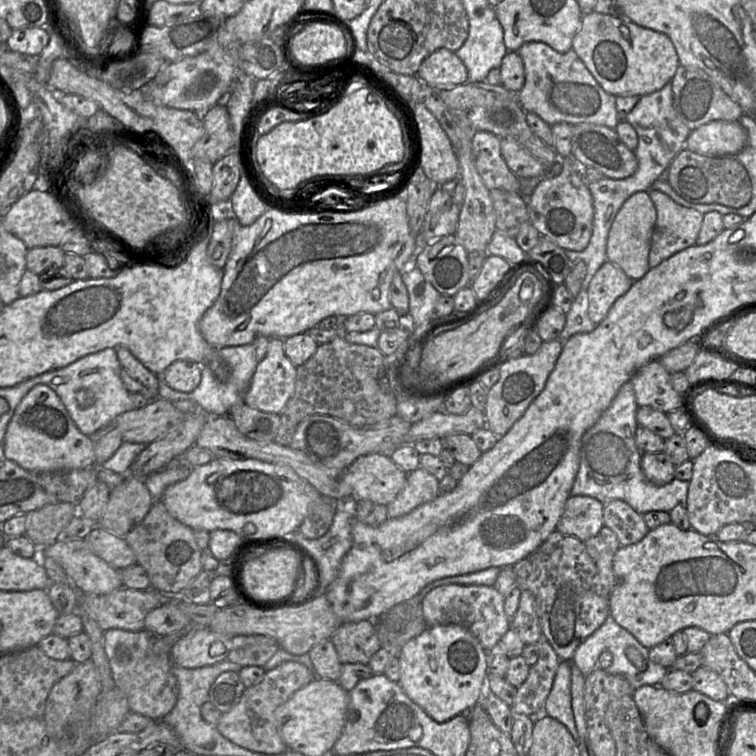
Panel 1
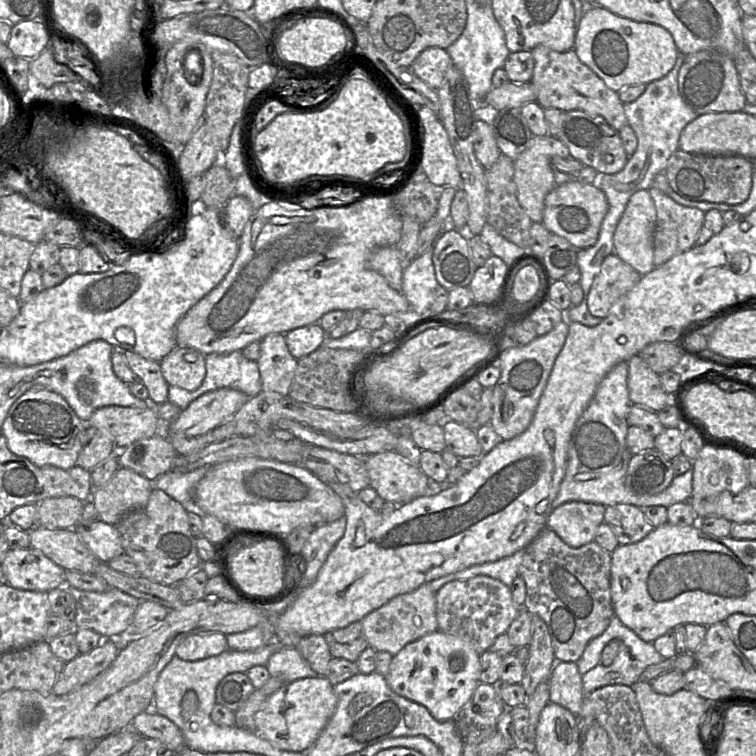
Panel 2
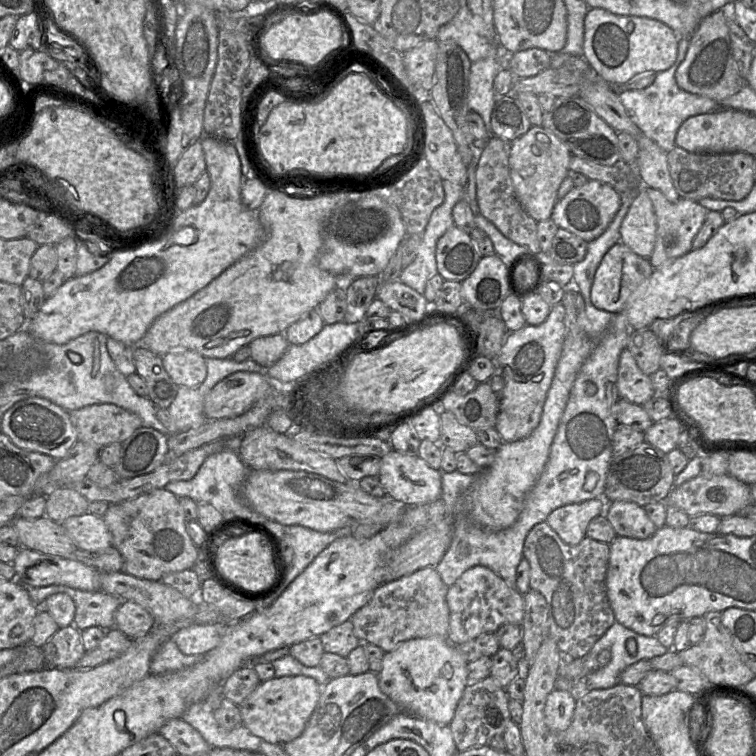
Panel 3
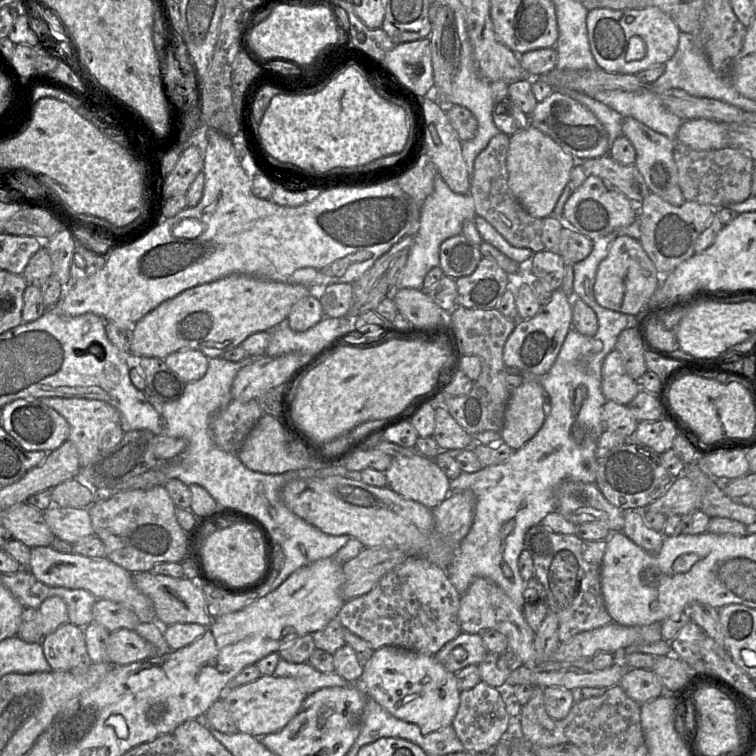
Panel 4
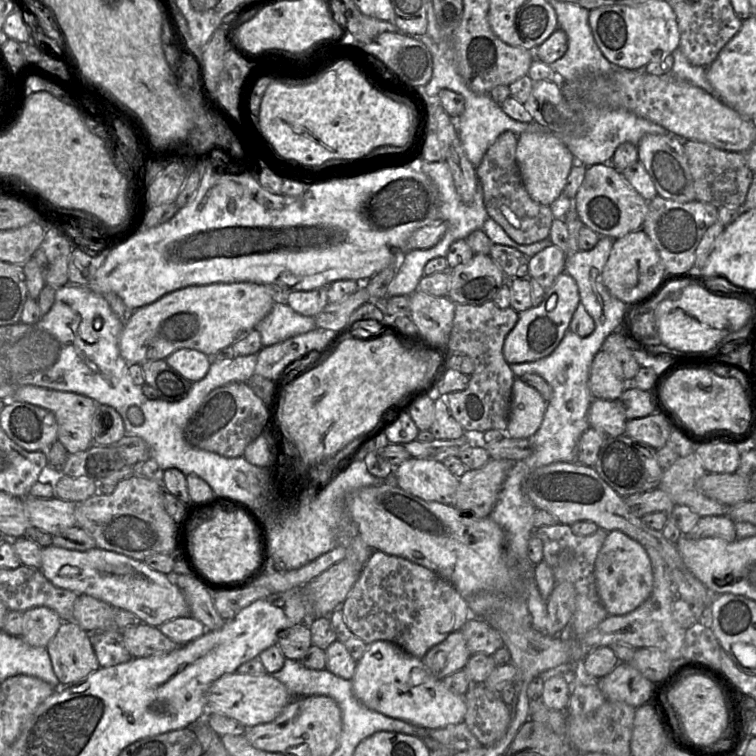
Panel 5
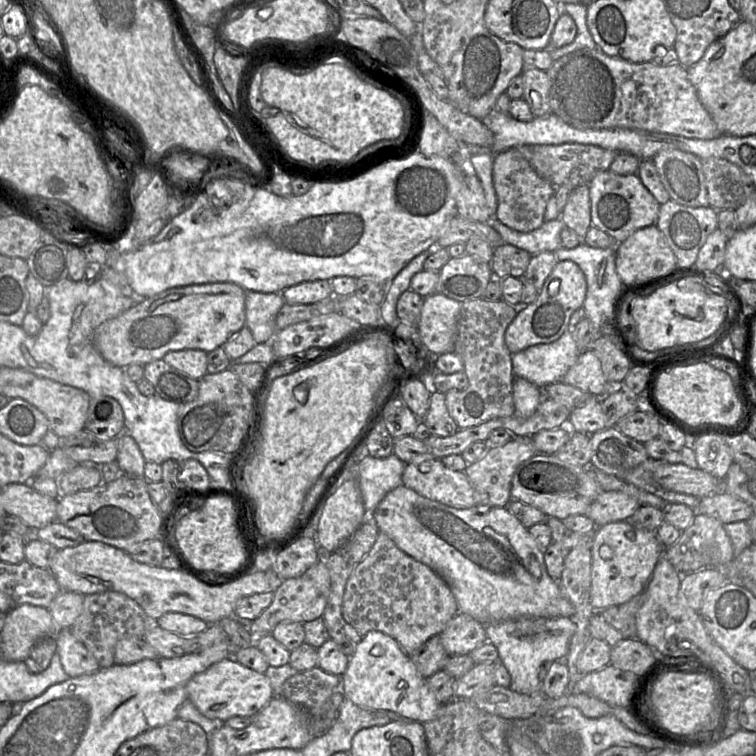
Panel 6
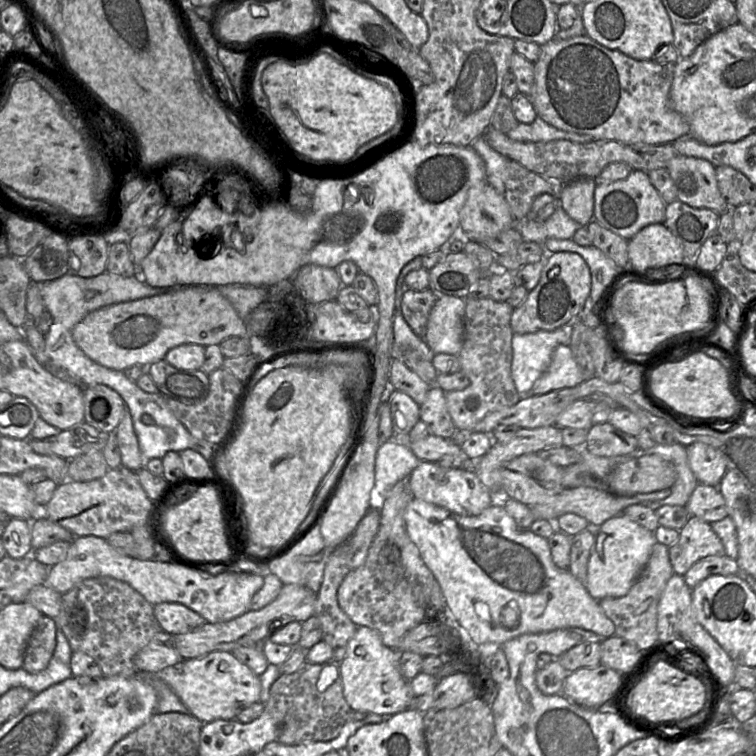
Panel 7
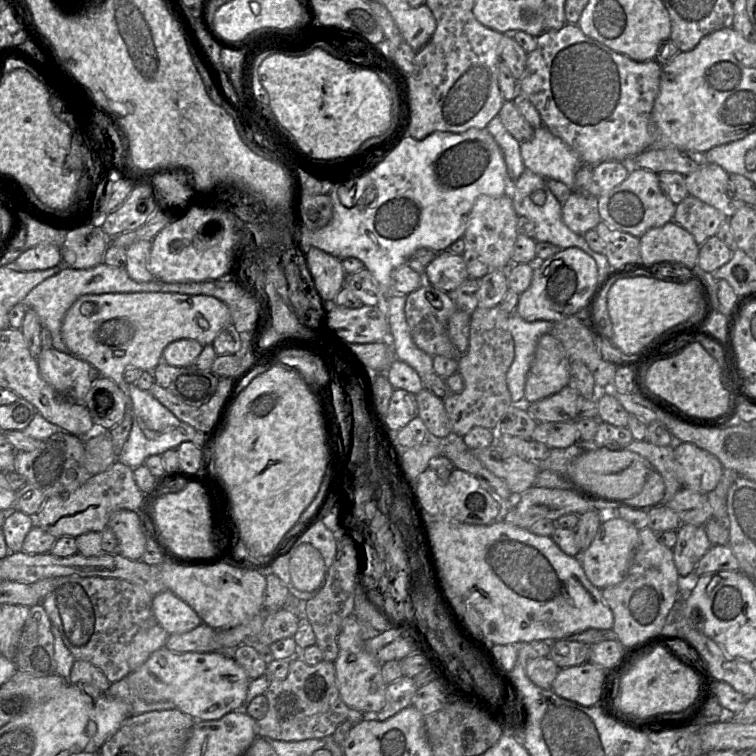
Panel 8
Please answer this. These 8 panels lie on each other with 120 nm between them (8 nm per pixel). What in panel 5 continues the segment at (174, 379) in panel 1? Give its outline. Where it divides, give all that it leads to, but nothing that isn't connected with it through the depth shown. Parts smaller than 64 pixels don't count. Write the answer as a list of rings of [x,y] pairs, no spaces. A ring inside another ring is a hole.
[[[195,349],[176,350],[165,361],[191,383],[204,378],[210,368],[209,357]]]

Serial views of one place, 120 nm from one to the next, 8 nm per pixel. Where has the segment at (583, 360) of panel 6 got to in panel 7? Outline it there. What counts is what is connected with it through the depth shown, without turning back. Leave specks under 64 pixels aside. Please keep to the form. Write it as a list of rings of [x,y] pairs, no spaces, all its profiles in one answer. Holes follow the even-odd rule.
[[[559,345],[553,352],[549,367],[534,382],[530,395],[543,395],[554,390],[574,387],[583,381],[583,374],[571,348]]]

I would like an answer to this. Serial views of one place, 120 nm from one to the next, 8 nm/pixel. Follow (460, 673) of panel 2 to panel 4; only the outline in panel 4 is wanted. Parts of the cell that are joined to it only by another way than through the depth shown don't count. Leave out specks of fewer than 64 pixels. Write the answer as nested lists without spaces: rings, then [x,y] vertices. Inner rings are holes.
[[[384,646],[374,651],[369,661],[363,666],[359,686],[367,697],[374,699],[391,715],[402,721],[416,724],[424,733],[450,726],[460,703],[460,690],[453,673],[447,671],[433,656],[396,646]]]

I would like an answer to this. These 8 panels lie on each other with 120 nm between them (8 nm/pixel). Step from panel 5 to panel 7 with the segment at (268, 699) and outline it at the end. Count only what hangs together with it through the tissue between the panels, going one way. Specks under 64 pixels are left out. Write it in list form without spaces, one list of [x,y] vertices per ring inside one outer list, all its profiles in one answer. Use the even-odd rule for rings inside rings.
[[[211,652],[200,658],[184,660],[157,673],[190,714],[202,723],[236,719],[242,710],[260,700],[259,676],[238,661],[231,652]]]

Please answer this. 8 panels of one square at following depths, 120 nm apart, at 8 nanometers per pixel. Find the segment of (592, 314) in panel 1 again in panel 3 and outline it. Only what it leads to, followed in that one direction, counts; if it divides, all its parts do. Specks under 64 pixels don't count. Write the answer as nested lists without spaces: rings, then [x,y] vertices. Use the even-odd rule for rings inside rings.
[[[622,242],[615,244],[603,257],[591,288],[591,302],[599,310],[612,314],[620,313],[639,285],[649,278],[654,268],[649,259],[634,253]]]

